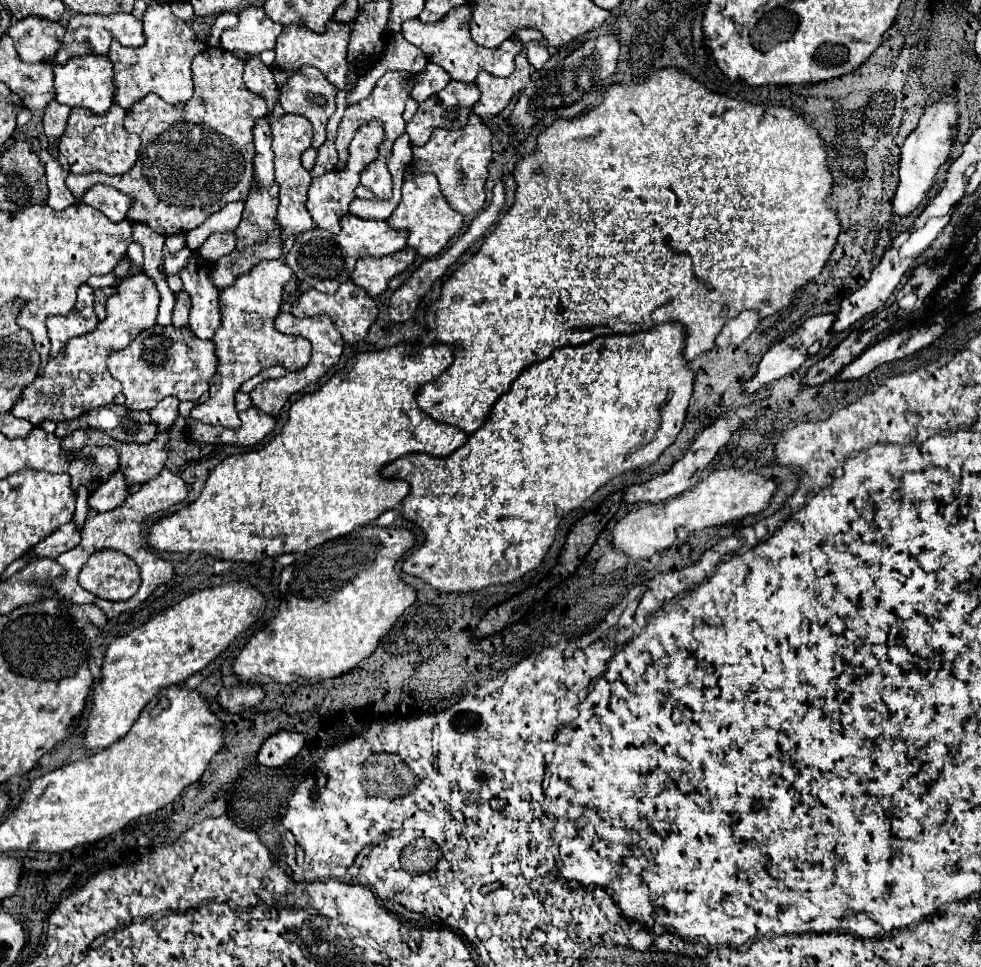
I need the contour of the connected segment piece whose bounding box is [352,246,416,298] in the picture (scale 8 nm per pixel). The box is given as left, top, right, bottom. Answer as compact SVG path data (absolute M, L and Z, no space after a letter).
M406 246L404 250L398 250L392 256L382 258L360 258L356 262L356 268L352 272L352 282L358 284L368 292L368 296L378 296L386 290L390 278L394 278L398 272L404 272L416 258L414 248Z

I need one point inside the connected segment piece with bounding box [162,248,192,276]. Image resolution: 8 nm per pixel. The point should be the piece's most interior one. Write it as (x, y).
(174, 263)

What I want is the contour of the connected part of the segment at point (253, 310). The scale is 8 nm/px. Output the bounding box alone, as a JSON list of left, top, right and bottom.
[190,260,312,428]

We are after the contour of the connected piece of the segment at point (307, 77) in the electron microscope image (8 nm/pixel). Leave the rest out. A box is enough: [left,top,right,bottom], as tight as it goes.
[280,66,338,148]

